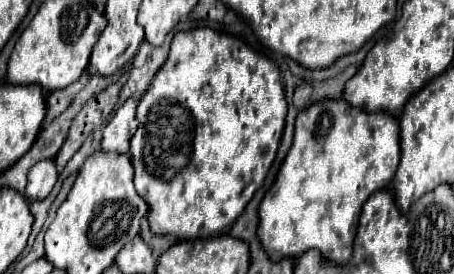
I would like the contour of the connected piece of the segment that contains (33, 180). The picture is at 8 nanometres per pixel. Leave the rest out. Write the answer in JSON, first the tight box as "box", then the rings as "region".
{"box":[26,159,58,201],"region":[[[52,159],[40,161],[32,167],[32,171],[28,173],[28,187],[26,187],[26,197],[30,201],[42,201],[50,195],[50,191],[54,189],[54,183],[58,179],[58,171]]]}

